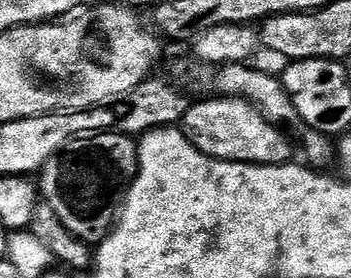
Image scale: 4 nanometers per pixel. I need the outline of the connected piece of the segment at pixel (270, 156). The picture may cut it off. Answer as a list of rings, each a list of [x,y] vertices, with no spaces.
[[[241,97],[209,98],[191,104],[180,122],[183,135],[201,153],[218,161],[239,161],[245,165],[288,165],[291,164],[295,146],[291,138],[268,120],[264,114]]]

